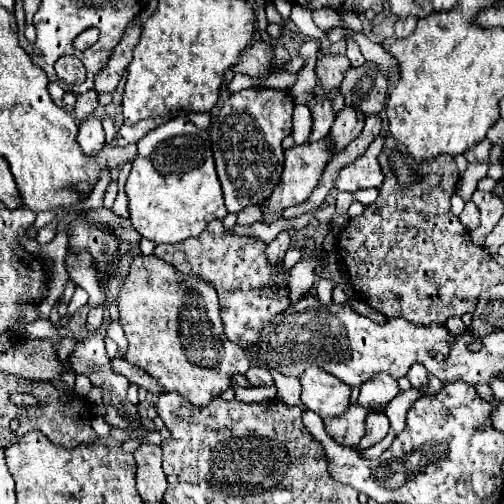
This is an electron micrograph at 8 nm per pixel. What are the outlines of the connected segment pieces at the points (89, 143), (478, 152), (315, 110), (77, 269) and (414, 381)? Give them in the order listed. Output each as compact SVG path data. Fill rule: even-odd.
M88 116L80 122L80 134L78 144L86 154L96 154L104 146L104 130L102 122L96 116Z
M482 140L478 146L474 146L468 152L464 152L464 156L466 156L466 160L486 162L490 158L490 150L492 150L492 142L490 140Z
M314 96L308 102L308 108L312 112L312 132L308 142L318 142L328 136L330 126L334 122L334 112L332 112L332 102L326 96Z
M86 252L78 254L78 258L70 256L70 254L66 256L66 266L68 266L70 278L76 282L76 286L82 286L88 292L88 296L90 296L88 308L94 310L106 302L106 296L100 290L98 280L96 280L96 272L90 268L90 264L92 264L92 258Z
M414 364L410 368L410 372L408 372L408 380L410 380L412 388L418 388L424 394L424 390L428 386L428 372L426 372L426 368L420 366L420 364Z

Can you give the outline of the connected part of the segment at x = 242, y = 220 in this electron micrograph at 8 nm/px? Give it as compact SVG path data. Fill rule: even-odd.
M248 206L248 208L242 208L238 214L238 224L254 224L258 220L262 220L262 210L260 206Z

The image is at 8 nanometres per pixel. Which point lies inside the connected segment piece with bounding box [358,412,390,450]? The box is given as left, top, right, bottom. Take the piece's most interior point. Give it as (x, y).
(377, 425)

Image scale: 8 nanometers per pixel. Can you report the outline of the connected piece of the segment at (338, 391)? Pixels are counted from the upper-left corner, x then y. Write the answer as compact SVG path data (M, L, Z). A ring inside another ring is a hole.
M310 366L300 376L302 382L302 404L316 412L322 418L340 416L348 408L350 386L340 382L330 372L320 370L318 366Z

